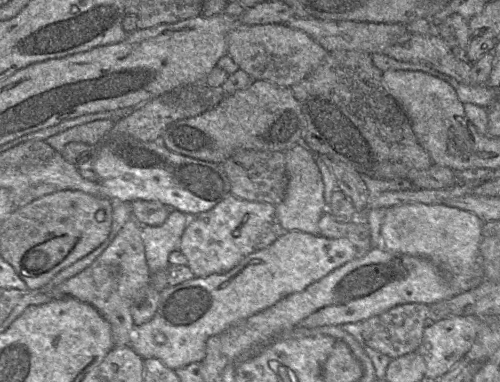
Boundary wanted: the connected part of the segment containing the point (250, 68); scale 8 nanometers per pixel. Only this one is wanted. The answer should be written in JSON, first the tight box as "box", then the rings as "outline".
{"box":[227,24,328,87],"outline":[[[235,24],[227,34],[227,53],[253,81],[268,81],[292,87],[306,78],[325,59],[328,52],[307,33],[285,24]]]}

